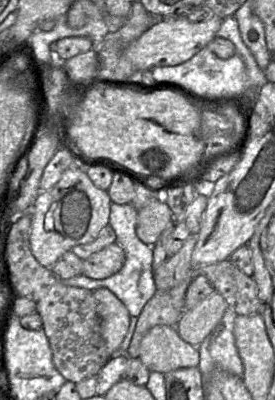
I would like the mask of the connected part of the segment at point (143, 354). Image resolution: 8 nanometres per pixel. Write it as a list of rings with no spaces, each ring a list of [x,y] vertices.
[[[157,325],[143,337],[139,347],[139,359],[149,371],[166,374],[170,371],[197,367],[197,347],[182,340],[176,327]]]

